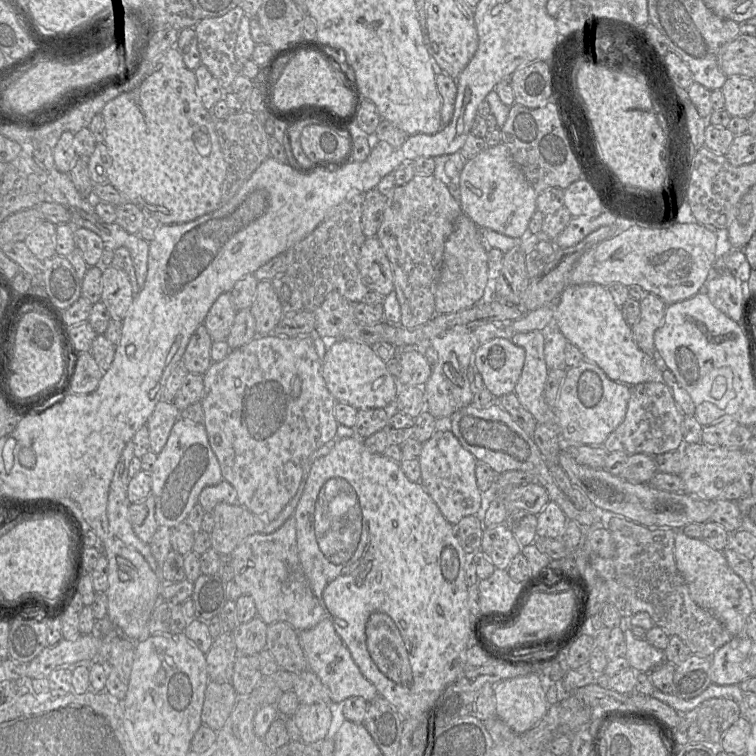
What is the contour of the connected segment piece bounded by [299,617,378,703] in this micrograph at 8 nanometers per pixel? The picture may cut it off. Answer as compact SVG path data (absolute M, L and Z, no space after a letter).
M323 617L313 628L299 631L299 641L308 669L314 672L329 690L331 702L343 703L347 698L361 697L369 703L378 696L376 687L363 676L328 617Z

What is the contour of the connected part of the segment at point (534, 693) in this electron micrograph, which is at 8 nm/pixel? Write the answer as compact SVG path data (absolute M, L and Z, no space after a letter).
M539 673L506 679L494 685L495 715L514 733L523 734L546 714L548 681Z

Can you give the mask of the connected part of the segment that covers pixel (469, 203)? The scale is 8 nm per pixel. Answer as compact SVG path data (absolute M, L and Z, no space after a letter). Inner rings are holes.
M502 142L487 147L465 161L460 175L460 205L479 229L491 229L513 238L521 238L537 210L537 192L528 182Z

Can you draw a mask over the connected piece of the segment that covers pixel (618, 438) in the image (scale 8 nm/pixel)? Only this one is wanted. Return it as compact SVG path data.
M654 380L631 387L631 396L623 422L603 443L608 452L626 455L646 454L656 456L680 450L684 445L682 423L685 415L678 407L670 388L663 380Z

